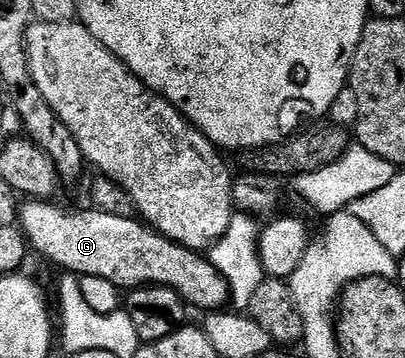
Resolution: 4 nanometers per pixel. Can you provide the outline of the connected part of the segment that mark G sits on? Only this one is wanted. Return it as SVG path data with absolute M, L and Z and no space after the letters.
M27 200L22 203L21 209L17 215L18 225L21 227L24 234L26 234L30 249L35 250L43 258L48 258L55 266L60 266L60 271L73 274L76 276L85 277L101 277L103 280L109 280L110 284L122 288L124 291L130 292L132 290L138 290L139 287L147 286L166 286L172 289L173 292L180 295L184 302L187 303L188 307L195 308L195 306L200 306L203 312L219 312L224 309L223 306L232 301L233 286L229 281L228 275L224 273L222 269L219 270L214 266L213 263L207 259L200 251L190 250L185 248L181 244L176 242L171 242L166 238L165 235L157 233L151 226L148 226L146 222L140 220L138 217L126 218L125 216L109 216L109 212L101 212L94 208L86 208L87 210L66 210L63 206L54 206L56 203L51 200Z

